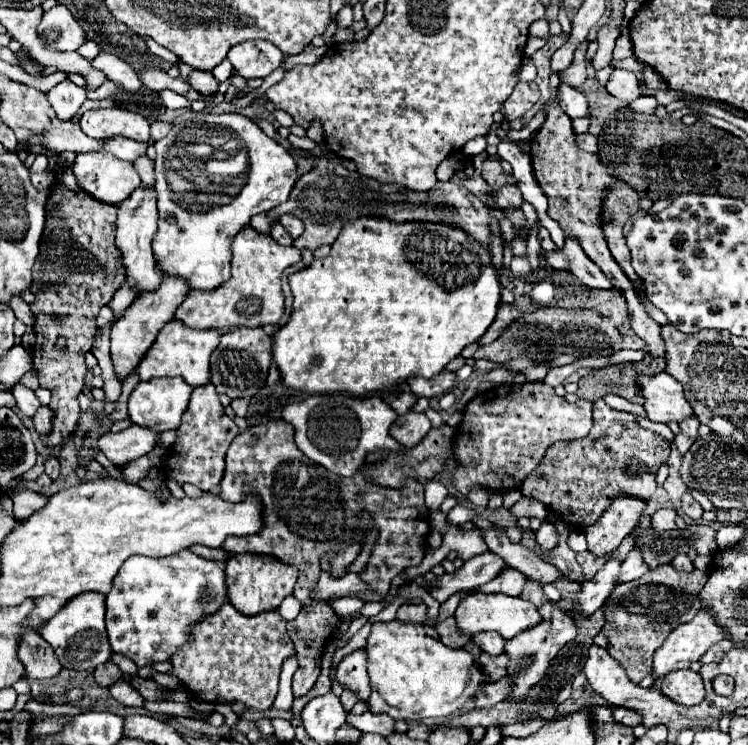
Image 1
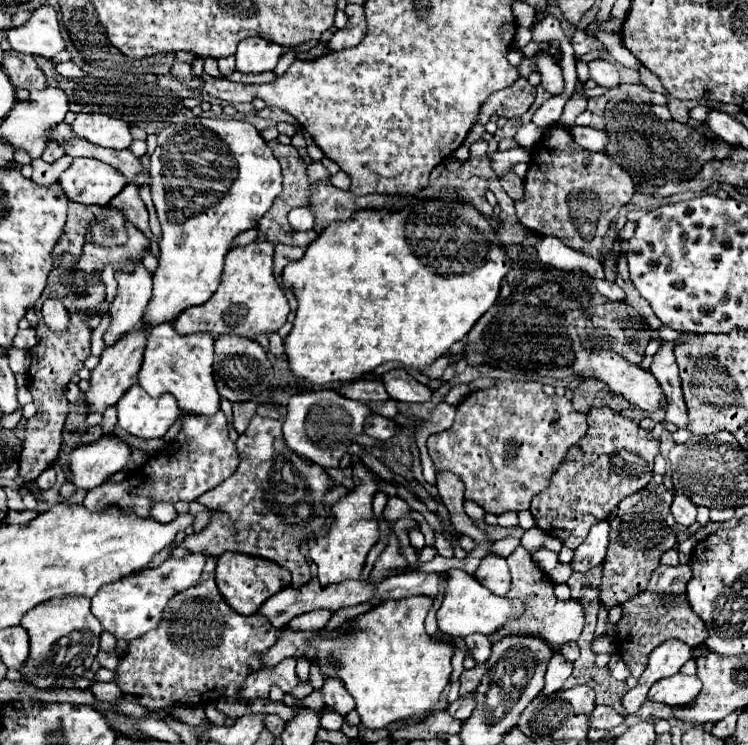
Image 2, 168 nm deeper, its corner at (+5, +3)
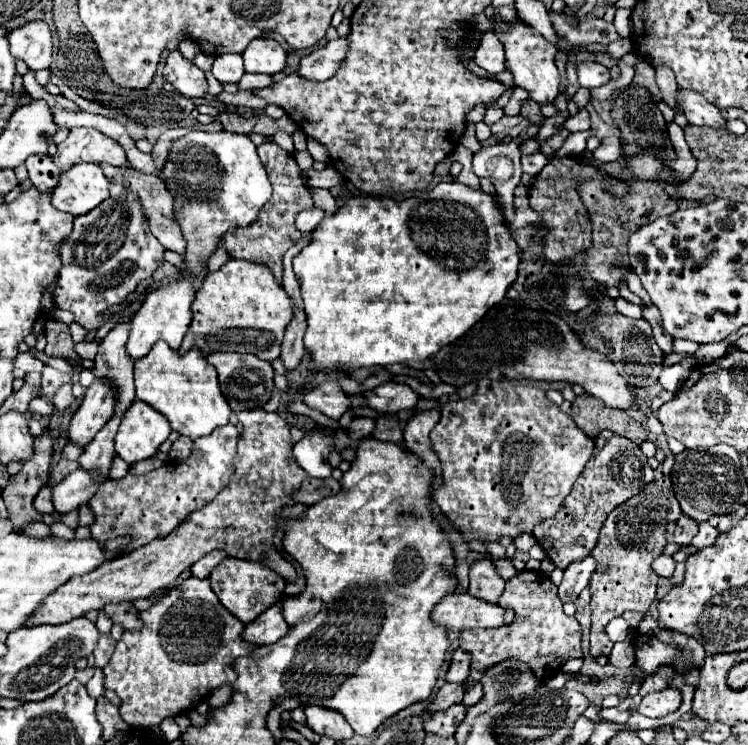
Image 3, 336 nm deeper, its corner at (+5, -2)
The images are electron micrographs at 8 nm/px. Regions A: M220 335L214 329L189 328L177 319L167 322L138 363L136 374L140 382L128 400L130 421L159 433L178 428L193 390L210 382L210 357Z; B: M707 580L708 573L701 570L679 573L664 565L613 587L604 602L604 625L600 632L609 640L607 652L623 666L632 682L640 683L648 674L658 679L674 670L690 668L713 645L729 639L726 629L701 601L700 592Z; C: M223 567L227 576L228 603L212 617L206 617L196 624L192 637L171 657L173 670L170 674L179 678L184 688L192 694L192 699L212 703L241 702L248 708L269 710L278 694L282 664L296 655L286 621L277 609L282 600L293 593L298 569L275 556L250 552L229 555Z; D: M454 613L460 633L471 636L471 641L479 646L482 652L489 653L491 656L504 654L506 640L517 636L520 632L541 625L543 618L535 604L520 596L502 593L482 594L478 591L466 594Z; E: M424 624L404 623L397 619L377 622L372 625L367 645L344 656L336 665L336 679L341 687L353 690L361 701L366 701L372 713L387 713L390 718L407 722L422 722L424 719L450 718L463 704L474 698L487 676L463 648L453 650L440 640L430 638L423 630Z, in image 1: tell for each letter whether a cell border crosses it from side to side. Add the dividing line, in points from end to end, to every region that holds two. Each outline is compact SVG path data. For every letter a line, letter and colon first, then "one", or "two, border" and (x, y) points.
A: two, border (140, 381), (157, 376), (176, 375), (182, 377), (193, 389)
B: two, border (704, 607), (700, 608), (688, 621), (681, 622), (658, 646), (653, 653), (652, 673)
C: two, border (228, 603), (248, 615), (271, 609), (276, 610)
D: two, border (471, 636), (477, 632), (492, 630), (506, 639)
E: two, border (364, 647), (367, 656), (366, 670), (371, 689), (367, 700)

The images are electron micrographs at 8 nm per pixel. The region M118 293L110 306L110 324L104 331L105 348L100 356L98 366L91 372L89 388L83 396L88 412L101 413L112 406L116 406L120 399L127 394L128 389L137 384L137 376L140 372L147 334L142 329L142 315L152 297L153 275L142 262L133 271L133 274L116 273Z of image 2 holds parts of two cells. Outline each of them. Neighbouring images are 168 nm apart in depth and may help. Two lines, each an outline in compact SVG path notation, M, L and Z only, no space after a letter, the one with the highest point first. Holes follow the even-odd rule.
M142 262L133 274L116 273L118 293L110 306L110 324L104 331L106 347L115 346L126 334L142 326L142 315L152 297L153 275Z
M139 326L131 334L126 334L125 338L122 338L115 346L105 347L98 366L95 367L91 372L91 377L89 377L89 388L82 395L90 414L104 414L104 411L120 402L120 399L127 394L128 389L137 384L146 342L147 334L142 326Z

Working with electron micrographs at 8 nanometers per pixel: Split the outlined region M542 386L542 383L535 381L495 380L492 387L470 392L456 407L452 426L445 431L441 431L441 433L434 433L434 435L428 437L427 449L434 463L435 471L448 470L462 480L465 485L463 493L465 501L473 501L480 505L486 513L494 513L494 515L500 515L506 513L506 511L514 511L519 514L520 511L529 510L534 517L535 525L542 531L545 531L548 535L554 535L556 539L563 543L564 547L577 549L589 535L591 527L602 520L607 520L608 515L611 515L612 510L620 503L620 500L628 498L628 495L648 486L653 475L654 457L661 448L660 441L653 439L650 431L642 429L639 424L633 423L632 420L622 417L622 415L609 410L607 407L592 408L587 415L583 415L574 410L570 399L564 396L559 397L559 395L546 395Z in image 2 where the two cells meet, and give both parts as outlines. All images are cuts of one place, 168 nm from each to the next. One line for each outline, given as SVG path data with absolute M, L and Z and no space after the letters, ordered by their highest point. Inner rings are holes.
M495 380L492 387L472 391L461 401L456 407L455 419L450 428L441 431L441 433L434 433L434 435L428 437L427 449L434 463L435 471L448 470L454 473L454 475L457 475L457 478L460 478L465 485L465 491L463 493L464 500L477 503L486 513L500 515L506 513L506 511L514 511L519 514L520 511L530 510L532 498L536 498L536 495L548 490L548 487L551 486L552 476L555 476L556 470L559 470L568 451L571 450L572 447L575 447L575 445L585 437L586 432L588 432L587 415L583 415L579 411L574 410L572 401L564 396L546 395L544 390L542 390L542 386L542 383L535 381Z
M607 407L589 410L587 422L585 437L568 451L552 476L551 486L532 498L529 510L535 525L548 535L554 535L568 549L577 549L591 527L607 520L620 500L648 486L654 457L661 448L660 441L653 439L650 431Z

